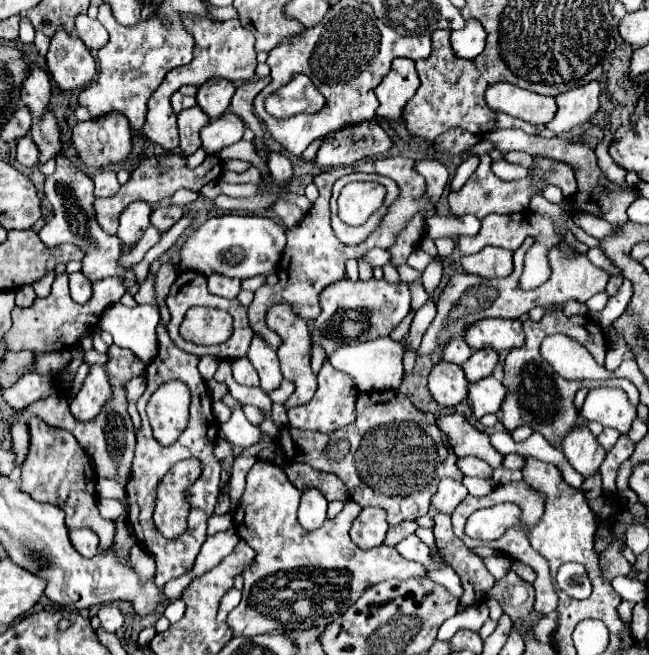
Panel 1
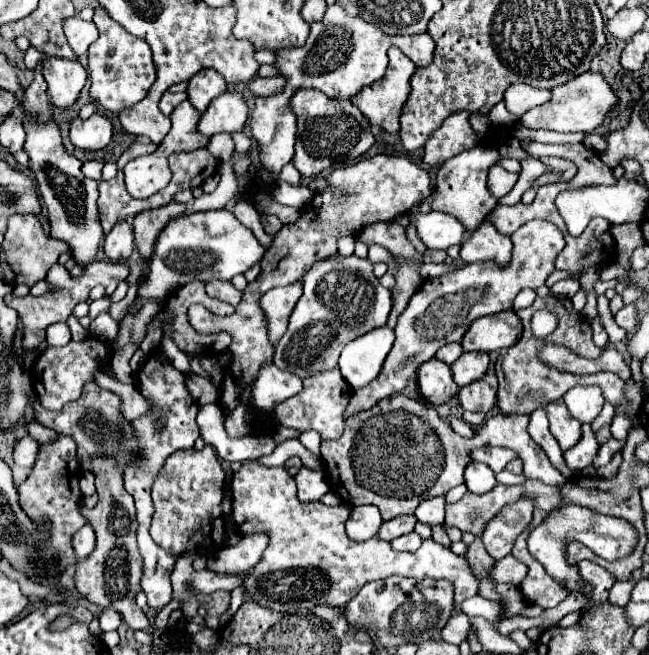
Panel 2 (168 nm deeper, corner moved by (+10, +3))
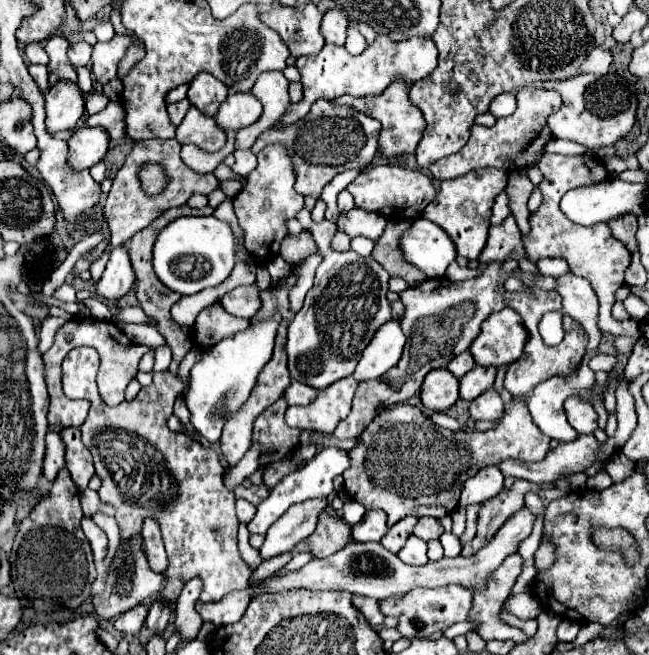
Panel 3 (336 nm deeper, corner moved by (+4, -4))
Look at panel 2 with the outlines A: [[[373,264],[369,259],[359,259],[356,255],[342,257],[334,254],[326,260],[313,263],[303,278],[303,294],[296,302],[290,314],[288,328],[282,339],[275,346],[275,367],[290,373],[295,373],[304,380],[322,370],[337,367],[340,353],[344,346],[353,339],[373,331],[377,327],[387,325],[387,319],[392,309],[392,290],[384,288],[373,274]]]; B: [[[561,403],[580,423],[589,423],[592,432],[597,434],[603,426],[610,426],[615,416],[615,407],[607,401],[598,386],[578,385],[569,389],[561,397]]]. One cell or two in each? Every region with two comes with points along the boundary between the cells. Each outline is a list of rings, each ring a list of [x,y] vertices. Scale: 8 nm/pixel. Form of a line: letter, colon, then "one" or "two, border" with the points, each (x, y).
A: one
B: two, border (606, 399), (599, 413), (590, 424)

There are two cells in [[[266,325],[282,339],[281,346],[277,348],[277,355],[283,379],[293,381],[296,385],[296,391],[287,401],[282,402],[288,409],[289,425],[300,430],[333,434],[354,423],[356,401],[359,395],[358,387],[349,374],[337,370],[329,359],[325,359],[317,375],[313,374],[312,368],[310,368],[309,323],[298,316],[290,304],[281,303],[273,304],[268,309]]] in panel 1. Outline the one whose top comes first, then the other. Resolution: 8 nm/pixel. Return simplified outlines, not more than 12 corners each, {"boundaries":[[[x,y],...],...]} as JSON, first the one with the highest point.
{"boundaries":[[[273,304],[266,325],[282,339],[283,379],[296,391],[283,405],[310,402],[317,375],[310,368],[309,323],[290,304]],[[325,359],[289,425],[333,434],[355,422],[358,387]]]}

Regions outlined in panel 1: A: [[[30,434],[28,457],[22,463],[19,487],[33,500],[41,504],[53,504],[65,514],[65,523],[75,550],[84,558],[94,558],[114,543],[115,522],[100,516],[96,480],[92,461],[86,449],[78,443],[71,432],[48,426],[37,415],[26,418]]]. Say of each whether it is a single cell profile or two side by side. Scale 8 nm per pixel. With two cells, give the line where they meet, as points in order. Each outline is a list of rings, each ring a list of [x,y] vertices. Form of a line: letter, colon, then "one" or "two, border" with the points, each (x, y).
A: two, border (69, 531), (78, 527), (90, 529), (97, 536), (100, 551)

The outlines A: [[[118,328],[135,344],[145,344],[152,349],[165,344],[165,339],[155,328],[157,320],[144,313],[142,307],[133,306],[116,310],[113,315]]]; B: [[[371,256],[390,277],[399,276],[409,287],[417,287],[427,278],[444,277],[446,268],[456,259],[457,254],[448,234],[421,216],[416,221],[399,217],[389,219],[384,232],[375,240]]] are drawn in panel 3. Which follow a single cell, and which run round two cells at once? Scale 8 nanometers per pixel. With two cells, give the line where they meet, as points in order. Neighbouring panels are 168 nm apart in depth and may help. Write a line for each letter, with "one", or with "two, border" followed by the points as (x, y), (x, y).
A: two, border (116, 322), (122, 320), (154, 325)
B: two, border (412, 221), (400, 235), (399, 247), (403, 257), (427, 277)

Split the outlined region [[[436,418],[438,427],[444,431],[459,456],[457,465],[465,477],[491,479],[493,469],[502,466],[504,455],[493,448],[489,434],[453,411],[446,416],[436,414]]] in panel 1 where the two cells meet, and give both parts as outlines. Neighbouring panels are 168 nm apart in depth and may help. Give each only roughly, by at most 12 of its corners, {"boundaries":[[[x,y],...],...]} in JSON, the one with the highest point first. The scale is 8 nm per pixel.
{"boundaries":[[[451,411],[438,427],[459,458],[473,456],[493,469],[504,455],[489,434]],[[473,456],[458,458],[465,477],[492,478],[493,468]]]}

